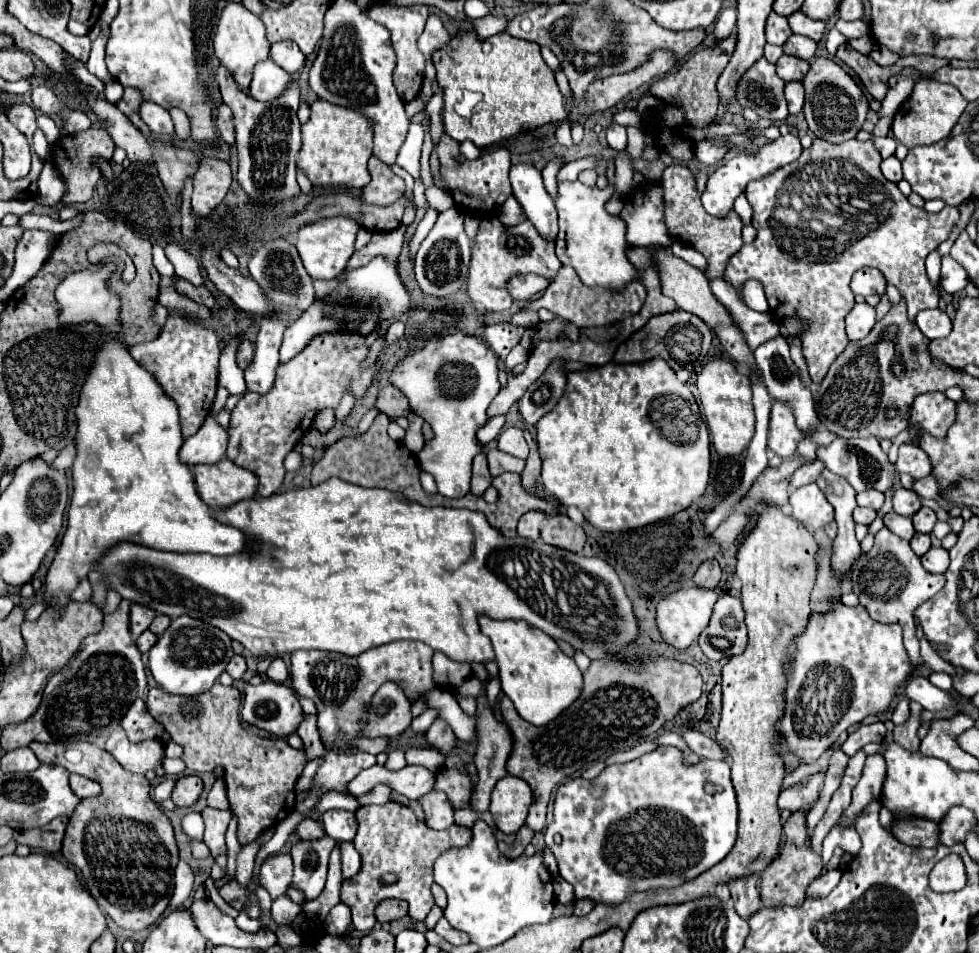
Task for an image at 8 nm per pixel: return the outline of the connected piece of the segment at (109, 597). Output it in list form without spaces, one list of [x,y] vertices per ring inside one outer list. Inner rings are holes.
[[[106,586],[106,600],[104,600],[104,604],[102,604],[104,608],[100,608],[102,614],[104,614],[104,616],[112,614],[112,612],[118,608],[120,602],[122,602],[122,596],[120,596],[114,588],[108,588],[108,586]]]

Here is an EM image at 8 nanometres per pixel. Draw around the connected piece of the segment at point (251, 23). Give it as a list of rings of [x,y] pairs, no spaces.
[[[226,4],[216,28],[214,52],[220,64],[234,76],[236,84],[242,88],[248,88],[252,80],[254,64],[268,58],[268,52],[270,52],[270,42],[266,40],[264,24],[254,14],[248,14],[248,10],[244,10],[242,4]]]

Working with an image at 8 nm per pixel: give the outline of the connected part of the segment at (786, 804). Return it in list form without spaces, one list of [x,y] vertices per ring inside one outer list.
[[[818,772],[818,774],[812,774],[808,776],[804,782],[800,782],[798,786],[792,786],[792,788],[786,788],[780,798],[778,798],[779,810],[790,810],[790,812],[798,812],[798,810],[804,810],[808,812],[814,804],[814,800],[818,798],[818,792],[824,784],[824,778],[826,774],[824,772]]]

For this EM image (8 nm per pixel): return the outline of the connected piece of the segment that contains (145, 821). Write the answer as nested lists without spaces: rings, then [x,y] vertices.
[[[32,742],[30,750],[40,762],[66,766],[70,772],[102,786],[100,796],[80,800],[76,806],[66,826],[62,854],[72,866],[80,868],[88,892],[120,928],[150,928],[172,898],[178,848],[170,820],[150,798],[150,782],[146,776],[126,772],[110,752],[92,742]]]

